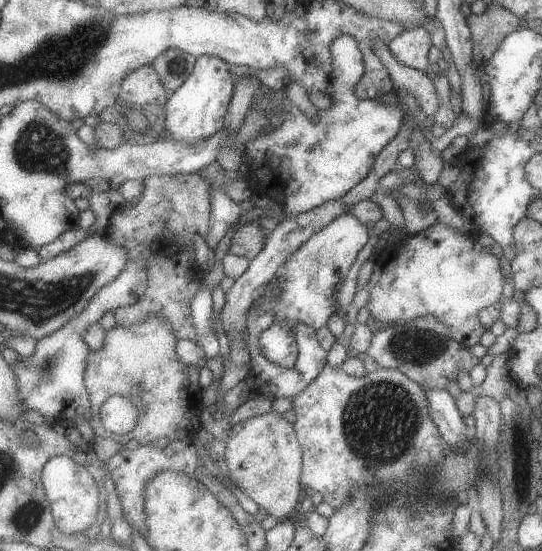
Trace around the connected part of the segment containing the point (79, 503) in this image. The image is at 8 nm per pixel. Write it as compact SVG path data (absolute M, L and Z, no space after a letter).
M56 456L45 465L43 481L57 526L70 535L97 528L100 488L90 471L68 456Z

